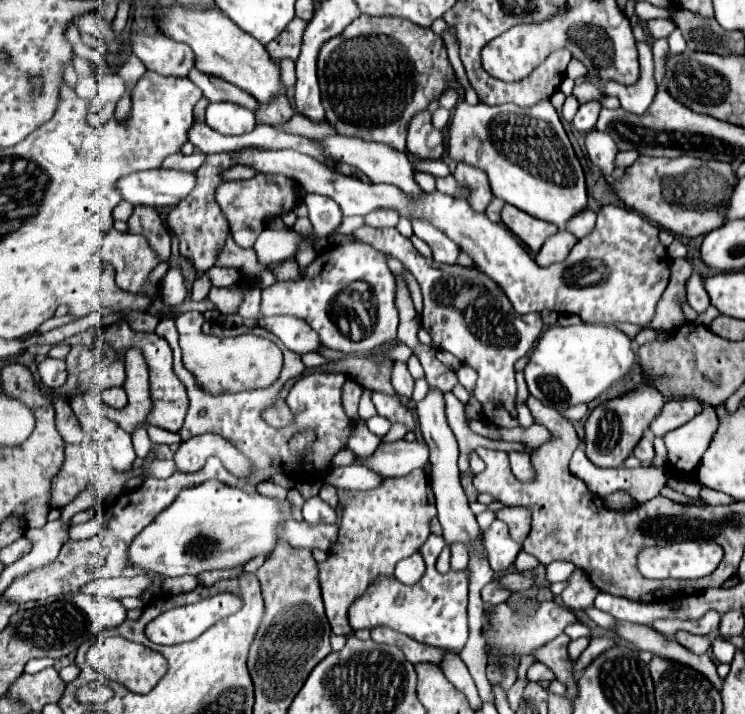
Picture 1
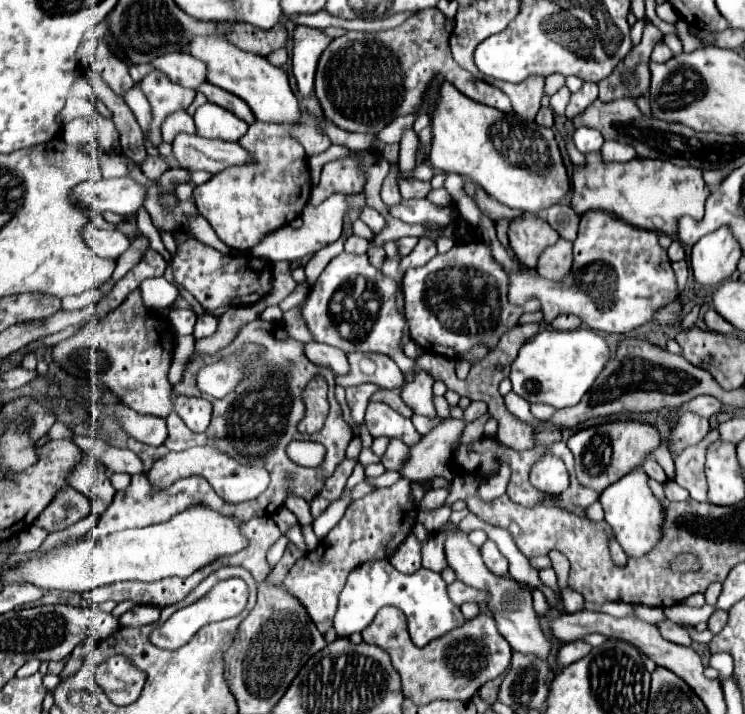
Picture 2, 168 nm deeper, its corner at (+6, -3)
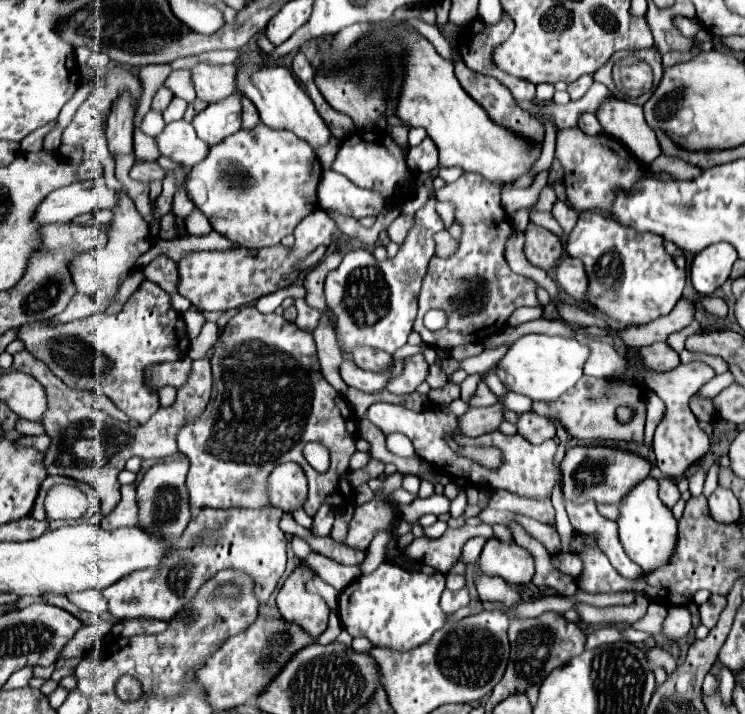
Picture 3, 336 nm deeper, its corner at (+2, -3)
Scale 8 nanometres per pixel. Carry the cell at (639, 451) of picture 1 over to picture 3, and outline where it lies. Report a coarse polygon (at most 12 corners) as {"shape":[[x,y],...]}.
{"shape":[[660,478],[660,500],[668,508],[678,502],[680,492],[672,478]]}

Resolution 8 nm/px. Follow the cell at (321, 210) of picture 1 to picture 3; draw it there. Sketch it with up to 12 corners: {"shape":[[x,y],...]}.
{"shape":[[324,170],[320,208],[364,218],[378,216],[390,198],[362,190],[338,172]]}

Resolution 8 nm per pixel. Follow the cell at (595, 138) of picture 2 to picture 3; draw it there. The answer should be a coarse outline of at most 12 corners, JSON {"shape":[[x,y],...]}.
{"shape":[[590,114],[578,120],[578,128],[588,136],[602,134],[602,124]]}

